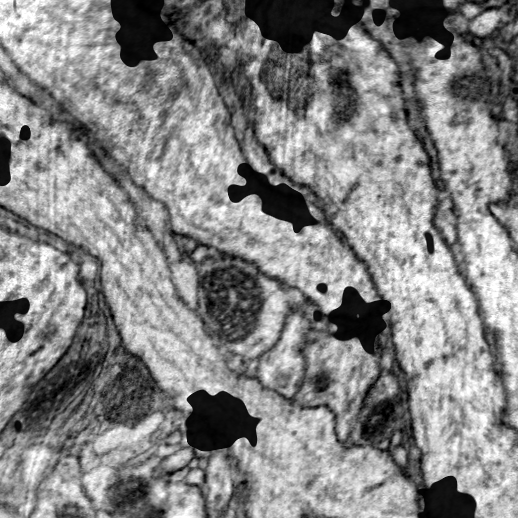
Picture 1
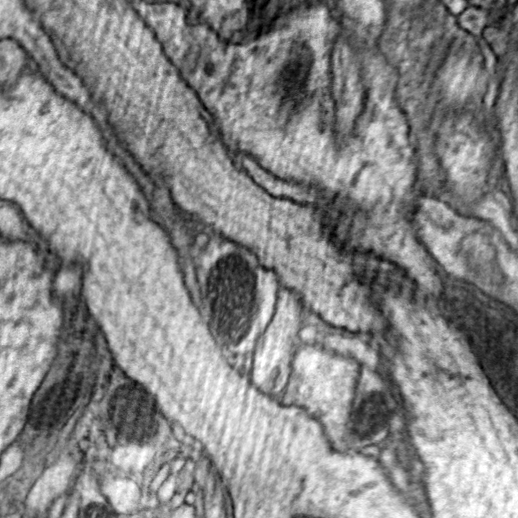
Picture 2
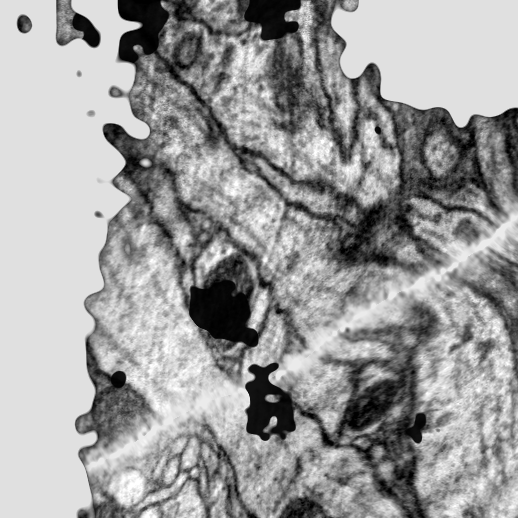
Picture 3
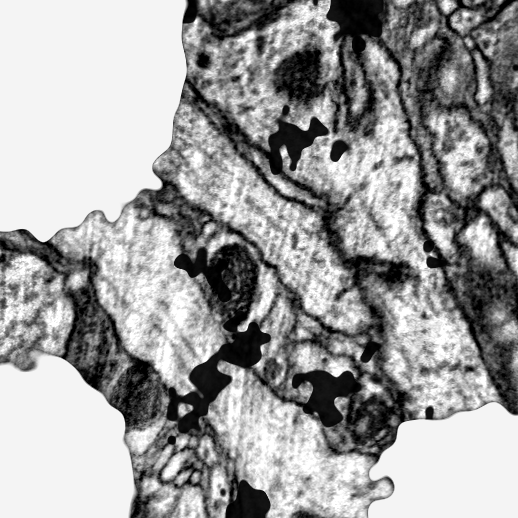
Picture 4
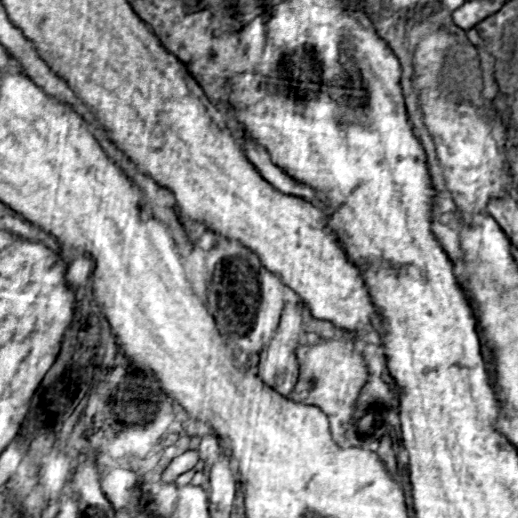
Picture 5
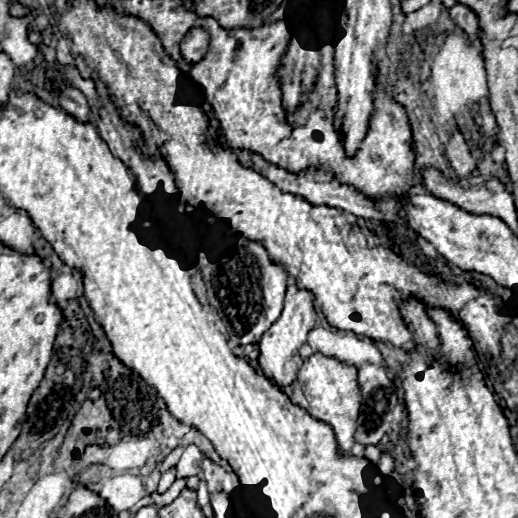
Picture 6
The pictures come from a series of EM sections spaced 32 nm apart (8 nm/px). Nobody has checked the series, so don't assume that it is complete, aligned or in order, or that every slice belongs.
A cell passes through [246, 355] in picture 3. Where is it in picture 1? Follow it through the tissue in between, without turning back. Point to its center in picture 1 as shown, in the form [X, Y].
[282, 366]

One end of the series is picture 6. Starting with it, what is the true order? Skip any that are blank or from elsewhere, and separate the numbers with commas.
6, 3, 2, 4, 5, 1

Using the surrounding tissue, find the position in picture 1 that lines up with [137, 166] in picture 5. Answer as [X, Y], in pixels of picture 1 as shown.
[133, 178]

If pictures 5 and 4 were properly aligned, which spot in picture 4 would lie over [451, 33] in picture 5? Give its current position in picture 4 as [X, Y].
[448, 38]

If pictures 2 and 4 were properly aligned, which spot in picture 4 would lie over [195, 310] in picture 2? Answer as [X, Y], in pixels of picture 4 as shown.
[196, 287]

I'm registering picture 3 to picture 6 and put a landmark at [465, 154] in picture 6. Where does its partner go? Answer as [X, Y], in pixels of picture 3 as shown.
[441, 154]

